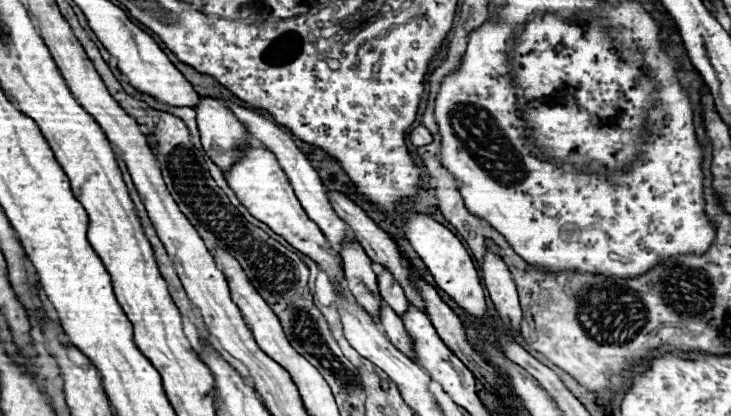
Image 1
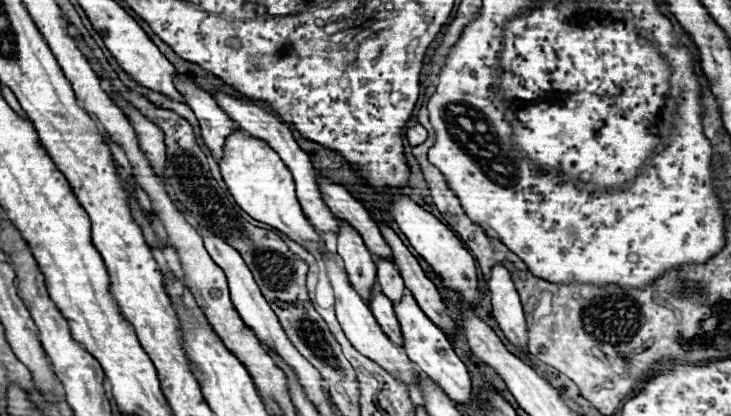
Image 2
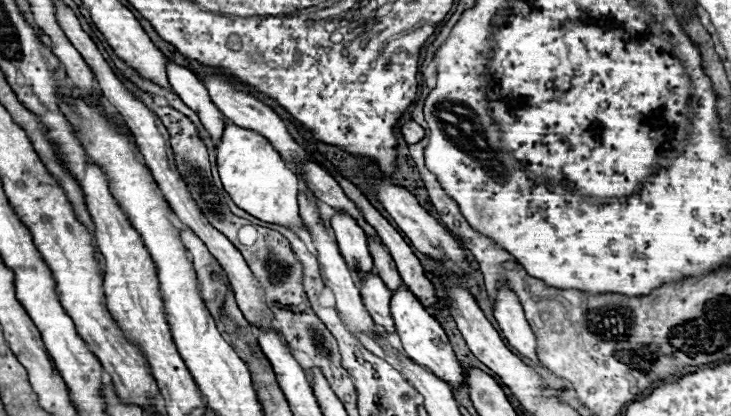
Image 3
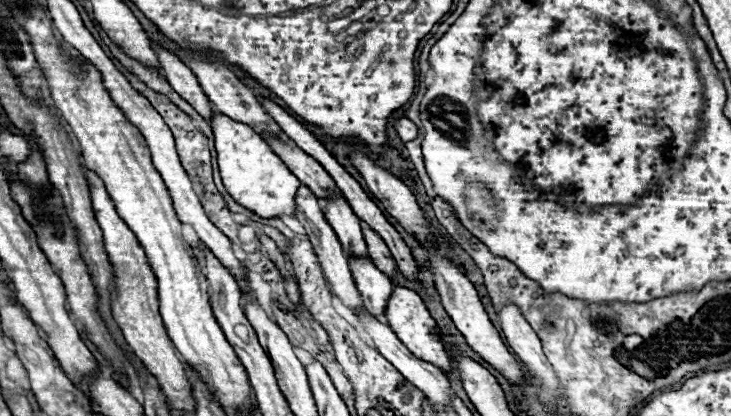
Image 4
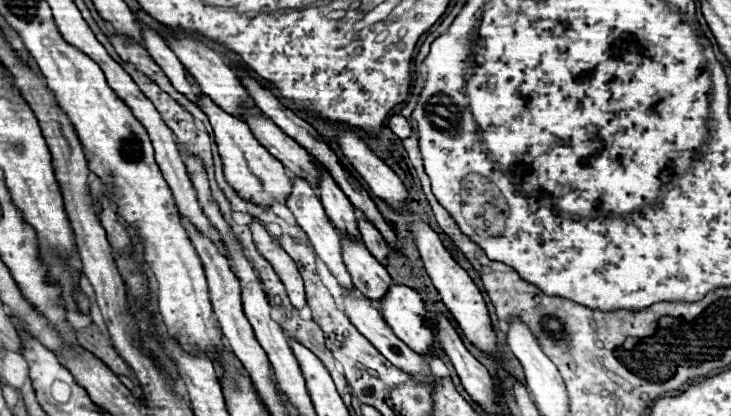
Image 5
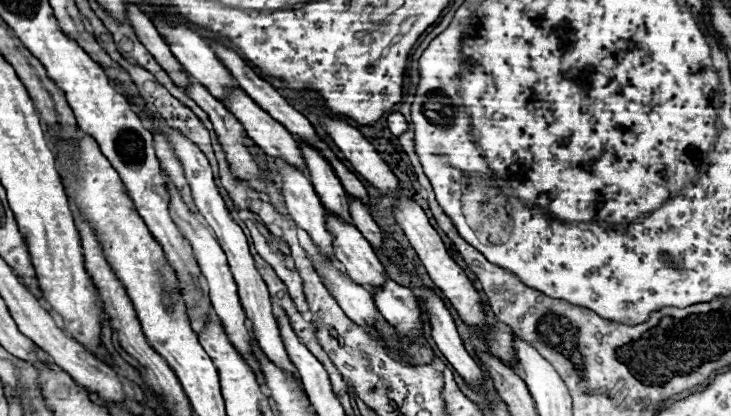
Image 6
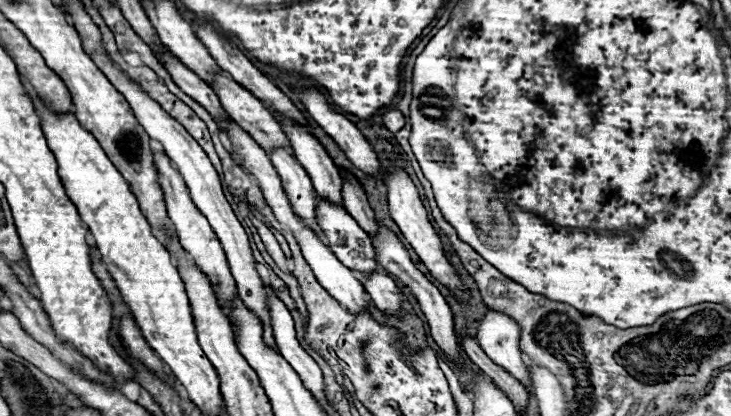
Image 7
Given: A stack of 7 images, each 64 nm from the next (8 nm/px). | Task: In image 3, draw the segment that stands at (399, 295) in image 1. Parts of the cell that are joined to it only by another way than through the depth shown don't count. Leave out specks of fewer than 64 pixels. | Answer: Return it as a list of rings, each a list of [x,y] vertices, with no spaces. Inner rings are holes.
[[[368,238],[368,248],[370,248],[370,254],[374,258],[374,270],[382,276],[382,280],[386,282],[386,286],[396,292],[400,286],[402,286],[402,280],[400,280],[400,274],[396,270],[396,264],[390,256],[390,252],[386,250],[386,246],[376,240],[376,238]]]

